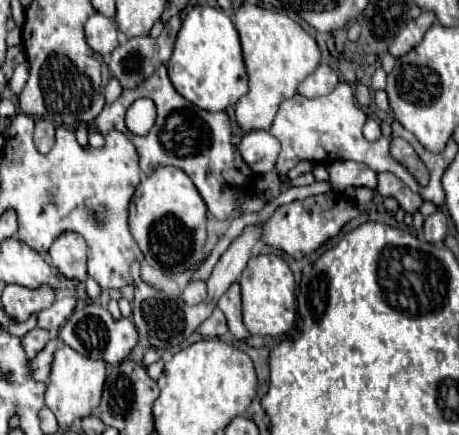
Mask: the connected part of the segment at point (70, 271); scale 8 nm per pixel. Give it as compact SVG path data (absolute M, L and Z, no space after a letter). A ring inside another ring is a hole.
M66 232L60 234L48 250L50 264L68 280L76 280L76 296L86 300L86 242L80 234Z

